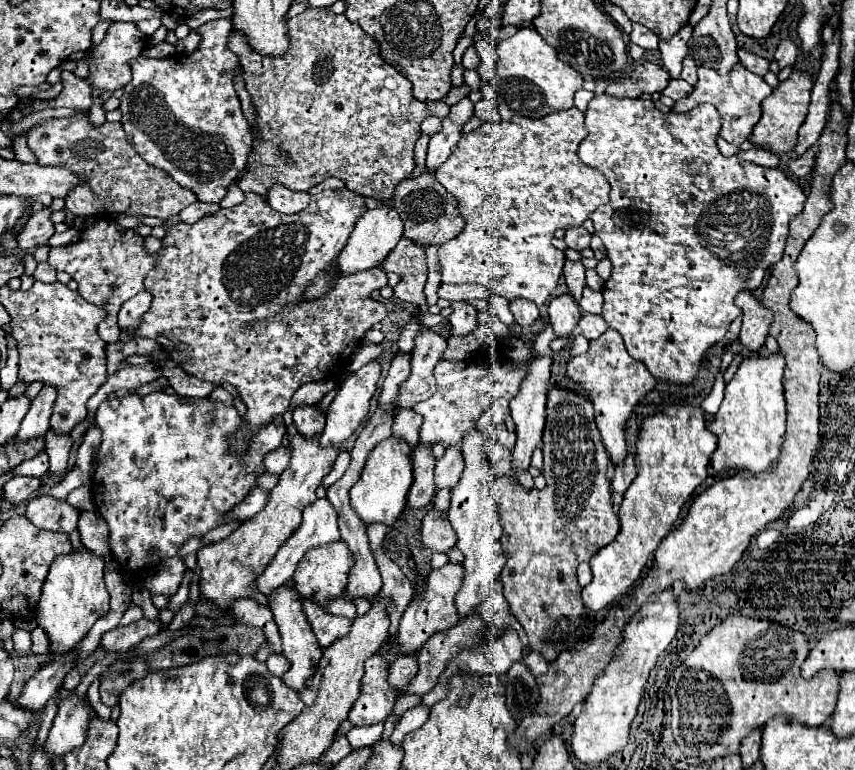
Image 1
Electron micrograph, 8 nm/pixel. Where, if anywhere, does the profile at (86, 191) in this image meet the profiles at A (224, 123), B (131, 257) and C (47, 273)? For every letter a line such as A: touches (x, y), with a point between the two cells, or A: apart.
A: touches (154, 165)
B: touches (104, 213)
C: apart

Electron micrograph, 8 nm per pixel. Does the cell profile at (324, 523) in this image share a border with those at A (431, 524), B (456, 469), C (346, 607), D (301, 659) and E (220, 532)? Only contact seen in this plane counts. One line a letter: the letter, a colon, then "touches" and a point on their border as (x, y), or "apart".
A: apart
B: apart
C: apart
D: touches (277, 588)
E: apart

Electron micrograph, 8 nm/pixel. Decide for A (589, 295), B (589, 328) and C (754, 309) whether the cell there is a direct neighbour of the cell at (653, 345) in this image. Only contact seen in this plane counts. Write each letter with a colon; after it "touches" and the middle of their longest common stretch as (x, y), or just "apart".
A: touches (603, 302)
B: touches (605, 320)
C: touches (736, 304)

